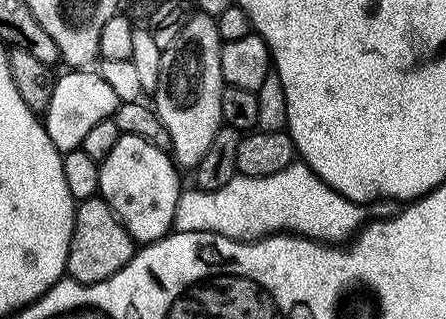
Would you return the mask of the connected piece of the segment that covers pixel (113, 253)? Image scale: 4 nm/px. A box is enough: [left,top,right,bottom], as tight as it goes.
[66,196,137,283]

